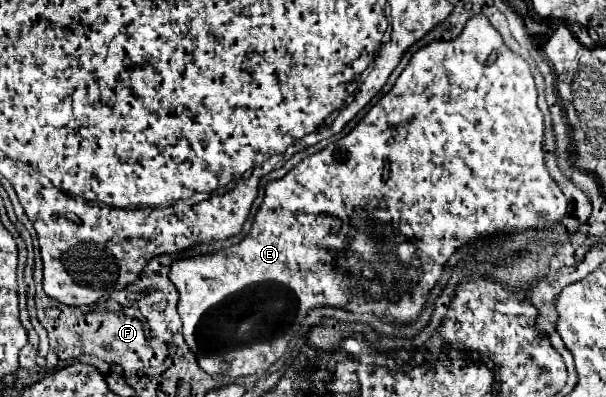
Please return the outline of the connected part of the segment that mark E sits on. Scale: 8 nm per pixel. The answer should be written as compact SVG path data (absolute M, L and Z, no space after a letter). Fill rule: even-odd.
M472 16L472 20L468 20L468 24L464 26L462 34L460 34L458 38L454 38L454 40L448 40L448 42L432 42L432 44L422 46L418 52L412 54L410 62L406 64L404 72L398 76L398 80L396 80L396 84L392 86L392 90L390 90L388 94L384 94L384 98L380 98L380 100L368 110L368 114L358 122L358 126L354 126L354 128L352 128L342 140L338 140L338 142L330 142L324 150L320 150L320 152L316 152L316 154L304 158L304 160L302 160L298 166L294 166L284 178L280 178L280 180L272 180L272 182L266 184L266 196L264 196L264 202L262 202L262 206L258 208L258 212L256 212L256 216L254 216L254 224L252 224L250 232L242 238L242 242L238 242L238 244L234 244L234 246L230 246L230 248L214 250L214 252L210 252L210 254L194 254L194 256L190 256L190 258L180 258L180 260L172 262L172 268L170 268L170 280L172 280L172 284L176 286L176 290L178 290L178 294L180 294L180 300L178 300L178 314L180 314L182 324L184 324L184 326L182 326L182 328L184 328L184 340L186 340L188 348L196 354L198 366L200 366L208 376L212 376L214 380L216 380L216 378L222 378L222 376L230 376L230 378L254 376L254 374L258 374L260 370L268 372L268 368L274 366L274 362L280 360L280 358L284 356L290 338L298 332L298 326L304 324L304 318L308 316L308 312L314 310L314 308L322 308L322 306L334 306L334 308L342 308L342 310L348 310L348 312L360 312L360 314L362 314L362 312L372 312L372 314L376 314L378 318L392 316L394 322L400 324L400 326L418 320L420 314L424 312L428 292L438 284L438 280L440 280L440 276L442 276L442 272L444 272L444 268L446 268L448 258L450 258L456 250L460 250L460 248L464 248L464 246L492 246L492 244L496 244L496 242L498 242L498 244L506 244L506 242L510 240L510 236L514 236L516 232L524 232L524 230L528 230L528 228L548 228L548 226L556 224L558 220L562 220L562 216L564 216L564 212L566 212L566 196L560 192L560 188L556 186L556 182L548 176L548 170L546 170L546 166L544 166L544 156L542 156L542 136L544 136L544 118L542 118L542 112L540 112L538 106L536 106L536 86L534 86L534 78L532 78L532 74L530 74L530 68L528 68L528 64L526 64L526 60L524 60L522 56L514 54L514 52L504 44L502 36L496 32L496 28L492 28L492 24L490 24L490 20L488 20L486 16ZM356 210L366 210L366 212L368 212L370 216L374 216L376 220L380 220L380 222L386 220L386 222L382 222L384 226L376 226L376 224L378 224L376 220L372 220L370 216L364 216L360 222L352 224L354 219L353 214ZM403 288L404 292L402 292L402 294L404 295L402 295L398 302L394 302L394 290L400 290Z

